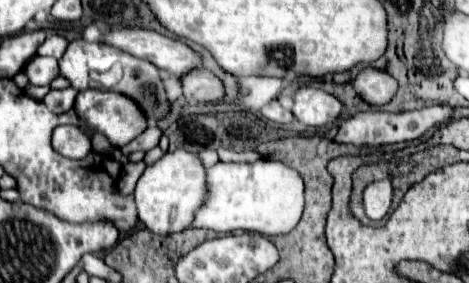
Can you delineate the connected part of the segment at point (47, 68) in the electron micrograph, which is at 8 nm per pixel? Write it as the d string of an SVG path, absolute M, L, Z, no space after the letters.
M36 56L36 58L32 58L32 62L26 66L24 72L28 74L30 84L34 84L34 86L46 86L54 78L60 76L58 60L56 58L48 58L48 56Z

